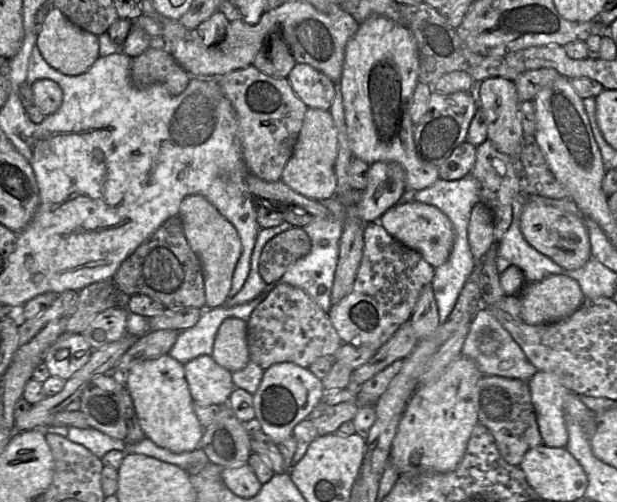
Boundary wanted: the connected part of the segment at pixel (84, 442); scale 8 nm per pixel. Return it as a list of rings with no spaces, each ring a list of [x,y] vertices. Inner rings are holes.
[[[68,427],[67,439],[80,444],[91,451],[99,459],[111,450],[125,453],[126,441],[113,439],[98,430]]]

